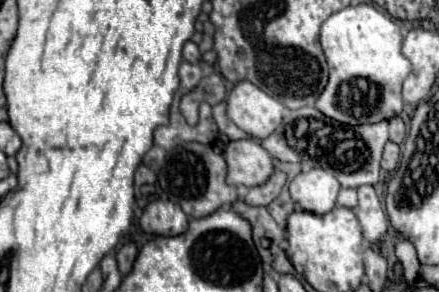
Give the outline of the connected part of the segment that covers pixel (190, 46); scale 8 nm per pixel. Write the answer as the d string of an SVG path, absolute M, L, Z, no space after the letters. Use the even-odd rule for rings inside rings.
M192 40L184 44L184 50L182 50L182 58L184 58L186 62L192 62L192 64L196 64L196 62L200 62L200 60L202 60L202 54L200 54L198 46L196 46Z

